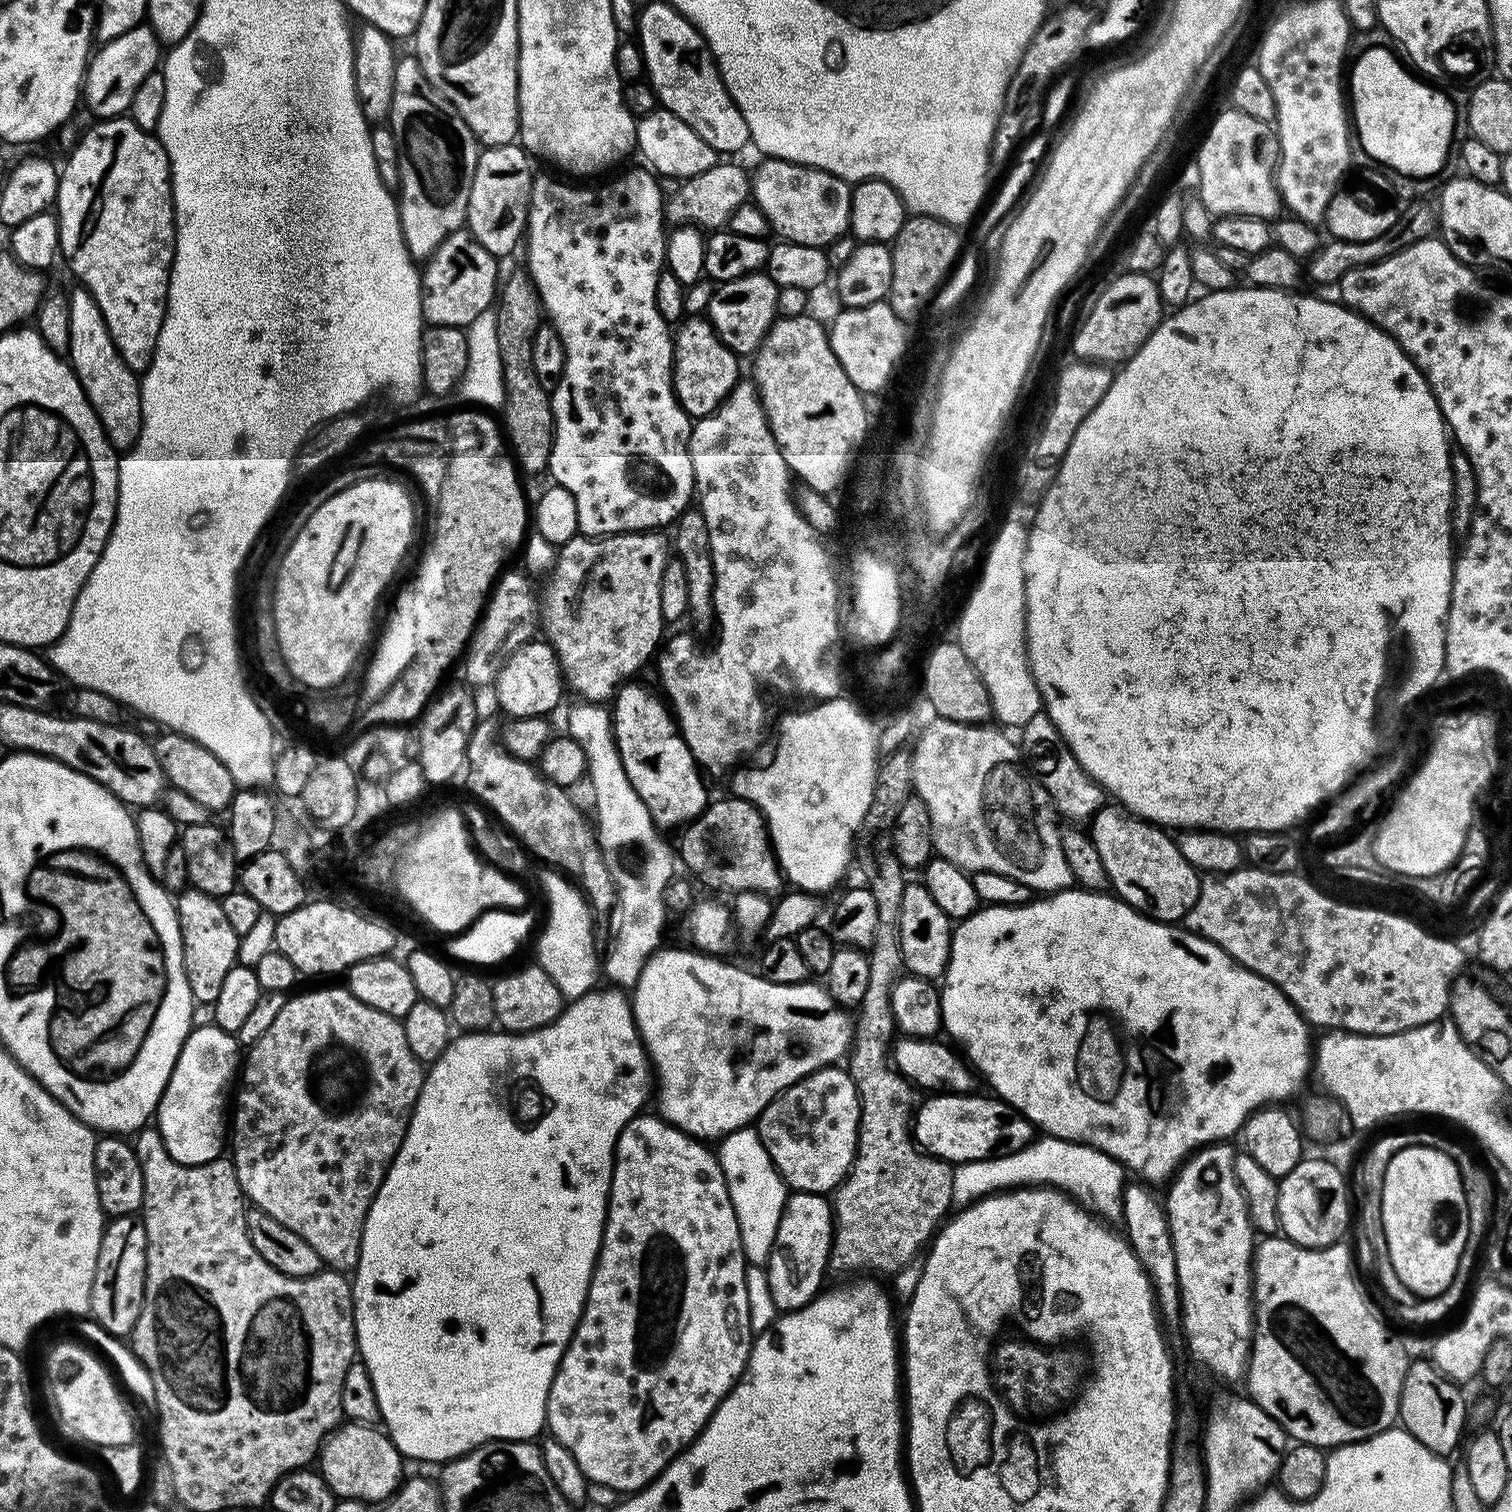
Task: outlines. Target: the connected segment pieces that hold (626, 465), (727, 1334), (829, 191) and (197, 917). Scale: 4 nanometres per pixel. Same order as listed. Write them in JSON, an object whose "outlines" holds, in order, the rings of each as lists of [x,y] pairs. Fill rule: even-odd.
{"outlines":[[[[639,166],[633,172],[624,172],[617,180],[612,180],[609,184],[604,184],[601,188],[575,188],[572,184],[559,184],[556,180],[551,180],[548,176],[537,175],[532,181],[532,193],[528,199],[528,223],[526,225],[526,244],[528,240],[528,265],[526,271],[532,277],[534,286],[540,295],[540,307],[543,315],[546,317],[547,323],[551,324],[558,335],[562,338],[562,346],[564,347],[564,372],[560,375],[556,382],[556,387],[551,389],[552,397],[552,449],[550,450],[550,458],[546,469],[547,475],[552,475],[559,487],[570,490],[570,494],[574,498],[574,506],[578,512],[577,529],[583,535],[593,538],[602,536],[615,536],[622,532],[646,532],[649,530],[663,529],[663,524],[671,525],[680,519],[680,515],[689,507],[688,503],[693,503],[694,493],[696,491],[696,479],[694,478],[694,466],[692,465],[692,455],[688,453],[688,440],[692,436],[693,417],[686,414],[686,410],[681,408],[676,391],[672,385],[672,359],[676,357],[674,347],[674,332],[670,327],[669,321],[664,319],[664,315],[658,310],[658,302],[656,301],[656,291],[658,290],[658,278],[662,269],[665,267],[664,262],[664,245],[666,243],[666,196],[660,193],[660,188],[656,185],[657,177],[653,175],[647,167]]],[[[637,1114],[616,1139],[612,1189],[608,1191],[608,1219],[604,1221],[603,1242],[592,1269],[592,1282],[588,1288],[584,1313],[580,1315],[580,1324],[560,1359],[560,1367],[548,1391],[546,1417],[547,1431],[574,1454],[588,1481],[593,1485],[601,1484],[604,1488],[624,1492],[620,1494],[635,1494],[648,1487],[665,1466],[699,1436],[715,1414],[716,1407],[728,1397],[728,1393],[736,1387],[736,1381],[744,1375],[754,1343],[754,1333],[749,1324],[749,1298],[746,1297],[746,1257],[738,1230],[738,1218],[730,1202],[728,1184],[724,1181],[724,1171],[720,1169],[717,1153],[713,1149],[711,1152],[707,1143],[669,1124],[663,1116],[644,1115]]],[[[764,158],[764,161],[750,176],[750,196],[760,207],[762,214],[768,219],[768,227],[773,233],[777,232],[781,241],[802,246],[824,248],[832,244],[843,232],[849,231],[850,202],[852,201],[852,188],[849,181],[838,176],[831,176],[820,168],[809,168],[807,164],[795,164],[792,160],[778,160]]],[[[195,890],[181,891],[179,896],[175,906],[176,917],[180,919],[186,982],[196,1004],[214,1004],[221,993],[226,974],[238,964],[236,951],[240,945],[240,938],[230,926],[217,897]]]]}

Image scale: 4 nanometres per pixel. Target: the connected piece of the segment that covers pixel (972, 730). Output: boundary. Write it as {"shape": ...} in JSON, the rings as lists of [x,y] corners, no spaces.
{"shape":[[[937,719],[932,725],[928,726],[918,736],[914,746],[916,750],[911,753],[912,758],[912,787],[915,795],[919,796],[921,802],[926,806],[928,817],[932,823],[932,843],[935,851],[939,853],[943,859],[954,862],[960,868],[967,870],[969,873],[974,872],[997,872],[1003,876],[1014,878],[1018,882],[1022,882],[1026,887],[1035,890],[1040,894],[1051,894],[1059,892],[1073,883],[1070,874],[1070,866],[1066,866],[1066,858],[1062,854],[1062,842],[1060,841],[1061,825],[1056,824],[1058,821],[1058,813],[1052,807],[1052,799],[1046,794],[1044,787],[1036,781],[1027,764],[1024,763],[1023,755],[1018,747],[1017,741],[1007,736],[1007,731],[1001,730],[999,727],[988,728],[987,723],[983,724],[959,724],[953,720]]]}

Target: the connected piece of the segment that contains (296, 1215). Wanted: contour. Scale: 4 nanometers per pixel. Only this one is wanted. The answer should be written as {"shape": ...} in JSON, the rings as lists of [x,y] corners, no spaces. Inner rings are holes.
{"shape":[[[347,987],[320,988],[317,992],[308,992],[305,996],[294,997],[293,1000],[285,999],[281,1012],[274,1018],[273,1024],[259,1036],[259,1040],[247,1054],[249,1056],[245,1066],[243,1063],[240,1076],[242,1084],[236,1100],[234,1128],[232,1130],[231,1127],[230,1130],[230,1148],[232,1144],[230,1158],[235,1166],[240,1189],[255,1207],[270,1214],[276,1222],[281,1222],[282,1226],[294,1230],[300,1237],[305,1238],[306,1242],[318,1251],[325,1265],[336,1270],[355,1269],[360,1260],[361,1234],[364,1232],[365,1218],[373,1204],[373,1198],[381,1188],[388,1167],[408,1132],[412,1111],[421,1094],[426,1075],[423,1063],[410,1050],[403,1023],[397,1017],[366,1006],[348,991]]]}

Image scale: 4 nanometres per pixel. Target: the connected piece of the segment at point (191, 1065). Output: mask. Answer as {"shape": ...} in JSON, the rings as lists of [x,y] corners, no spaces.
{"shape":[[[211,1024],[201,1028],[193,1028],[189,1032],[186,1042],[180,1051],[180,1057],[176,1059],[176,1065],[172,1071],[172,1077],[160,1095],[158,1105],[158,1131],[164,1148],[179,1164],[208,1164],[211,1160],[221,1159],[220,1147],[226,1144],[226,1126],[224,1130],[224,1091],[232,1080],[232,1075],[237,1075],[236,1048],[238,1040],[233,1033],[224,1032],[223,1029]]]}

